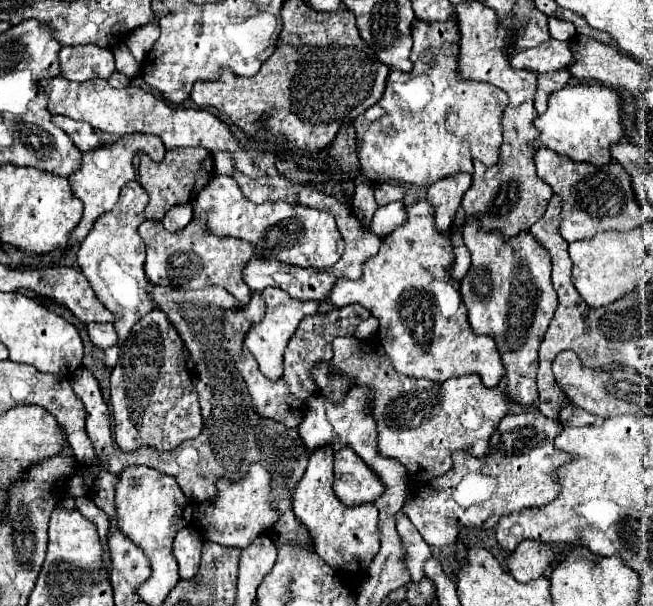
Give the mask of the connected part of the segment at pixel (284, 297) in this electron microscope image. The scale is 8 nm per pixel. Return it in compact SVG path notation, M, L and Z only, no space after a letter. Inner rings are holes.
M277 287L265 289L263 299L267 303L265 317L261 323L257 323L249 329L249 333L245 337L245 349L249 349L253 353L253 357L259 363L259 369L265 377L279 379L283 375L283 353L287 349L289 339L293 337L293 333L303 317L319 313L319 301L297 301L297 299L289 297L289 293L285 293L283 289L277 289Z

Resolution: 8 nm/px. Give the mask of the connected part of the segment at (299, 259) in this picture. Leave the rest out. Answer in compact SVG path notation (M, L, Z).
M227 175L211 177L205 189L197 193L193 201L193 217L205 219L207 233L215 237L237 237L249 241L253 247L281 251L283 263L299 267L325 269L337 263L343 253L343 239L331 213L289 203L251 203L247 197L243 197L235 179Z

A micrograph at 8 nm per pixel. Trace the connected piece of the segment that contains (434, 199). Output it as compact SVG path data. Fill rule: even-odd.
M457 173L443 181L437 181L428 188L426 199L435 209L435 229L439 233L449 231L449 227L453 225L455 213L469 185L471 185L471 175Z

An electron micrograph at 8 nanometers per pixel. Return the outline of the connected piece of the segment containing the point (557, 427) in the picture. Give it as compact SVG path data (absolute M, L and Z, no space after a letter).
M541 411L505 415L489 439L489 453L485 457L473 457L463 451L455 451L451 471L427 483L417 485L411 491L409 499L405 501L403 513L413 521L413 525L417 527L417 531L429 545L445 547L445 545L453 545L463 529L473 529L473 527L493 529L499 523L501 515L509 515L521 509L533 509L533 507L551 503L561 491L559 483L553 479L553 471L561 467L565 461L569 461L565 453L561 451L555 453L555 447L551 443L561 433L561 429L563 425L559 421L553 421L541 415Z

